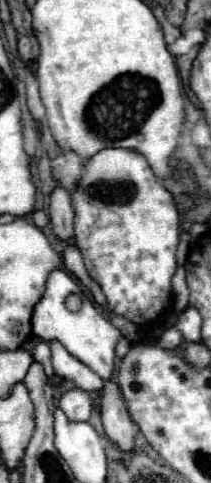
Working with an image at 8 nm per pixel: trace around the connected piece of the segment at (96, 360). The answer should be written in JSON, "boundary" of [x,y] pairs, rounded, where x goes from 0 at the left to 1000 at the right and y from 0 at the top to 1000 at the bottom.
{"boundary":[[[256,559],[227,571],[218,584],[218,605],[190,621],[190,671],[171,679],[171,700],[199,704],[275,704],[351,741],[398,749],[427,766],[445,766],[483,787],[521,787],[540,770],[540,720],[559,704],[578,700],[578,687],[512,663],[493,658],[417,617],[389,617],[389,638],[370,646],[341,646],[313,638],[313,617],[332,609],[379,609],[389,600],[370,588],[303,563],[303,559]]]}

